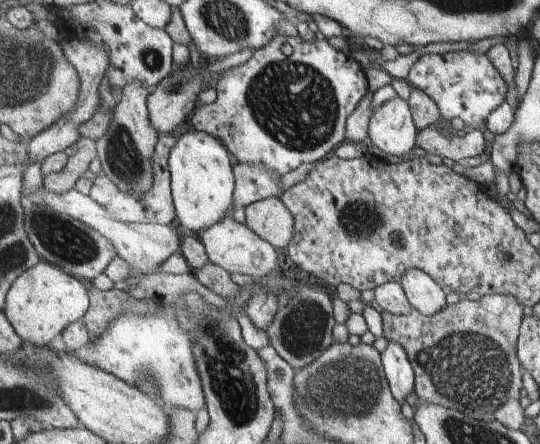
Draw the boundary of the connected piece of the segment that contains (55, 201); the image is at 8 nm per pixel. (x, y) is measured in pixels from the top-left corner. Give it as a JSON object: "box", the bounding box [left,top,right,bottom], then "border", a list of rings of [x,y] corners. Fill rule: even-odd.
{"box":[26,185,184,302],"border":[[[43,185],[33,194],[27,195],[26,202],[36,205],[51,205],[54,210],[60,213],[68,214],[77,220],[83,221],[92,229],[95,229],[103,238],[106,238],[111,246],[115,249],[118,259],[121,259],[129,268],[134,282],[132,294],[134,298],[138,298],[138,302],[146,301],[146,290],[137,286],[137,280],[140,276],[160,272],[162,264],[181,249],[184,234],[176,231],[170,225],[162,225],[159,223],[132,223],[118,218],[112,214],[104,206],[95,202],[90,195],[84,196],[78,190],[73,189],[71,192],[58,195],[48,191]],[[158,270],[158,271],[157,271]]]}

